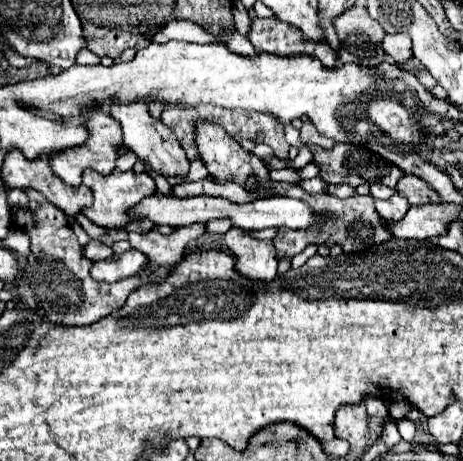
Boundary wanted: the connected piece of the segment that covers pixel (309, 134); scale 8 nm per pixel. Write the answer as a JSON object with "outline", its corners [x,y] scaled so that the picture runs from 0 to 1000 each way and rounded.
{"outline":[[[661,265],[661,269],[652,273],[652,282],[648,282],[648,299],[652,299],[652,308],[670,308],[670,312],[683,312],[683,317],[691,317],[691,321],[713,321],[713,317],[726,312],[721,304],[708,304],[708,299],[691,295],[687,282],[683,282],[670,265]]]}

